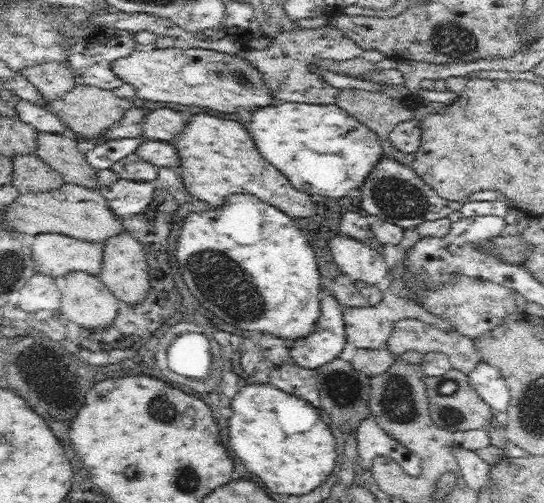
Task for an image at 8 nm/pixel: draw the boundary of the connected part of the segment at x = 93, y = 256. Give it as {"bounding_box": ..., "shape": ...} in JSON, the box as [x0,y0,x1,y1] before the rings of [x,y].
{"bounding_box":[33,232,104,276],"shape":[[[58,232],[34,235],[33,260],[37,272],[65,276],[74,270],[97,275],[102,265],[104,243]]]}

